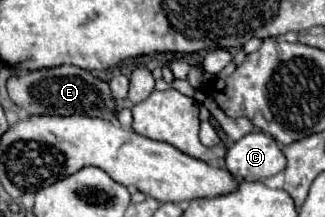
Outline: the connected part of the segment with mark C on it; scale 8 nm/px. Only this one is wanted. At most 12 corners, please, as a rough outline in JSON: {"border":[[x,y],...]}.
{"border":[[253,131],[225,155],[227,171],[265,181],[285,169],[273,137]]}

